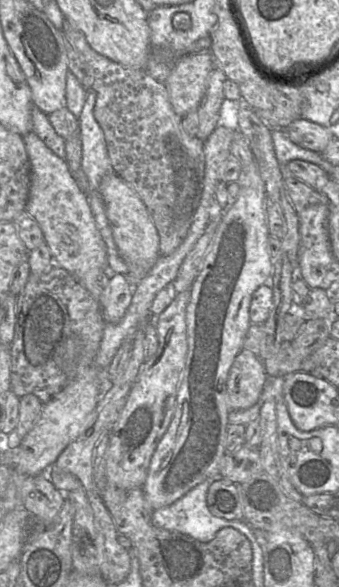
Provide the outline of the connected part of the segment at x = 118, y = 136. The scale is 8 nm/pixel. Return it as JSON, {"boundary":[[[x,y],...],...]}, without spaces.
{"boundary":[[[66,19],[63,27],[65,46],[71,43],[93,71],[92,90],[96,92],[94,117],[104,132],[113,170],[136,191],[146,205],[158,231],[159,255],[170,255],[186,238],[200,204],[205,170],[204,142],[183,130],[182,117],[175,113],[165,83],[153,78],[146,68],[128,68],[97,53],[90,47],[83,33]]]}

